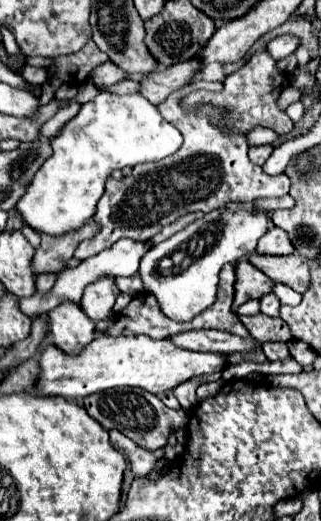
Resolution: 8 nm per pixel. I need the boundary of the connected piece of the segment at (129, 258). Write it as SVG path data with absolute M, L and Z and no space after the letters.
M121 239L121 241L117 241L113 247L109 247L107 251L101 251L99 255L81 261L77 267L59 271L57 281L55 281L55 285L51 287L51 291L47 291L47 293L35 293L35 295L31 295L31 297L27 297L27 299L19 299L19 309L21 309L21 313L27 315L29 319L37 319L37 317L41 317L41 315L47 315L51 309L55 309L57 305L61 305L61 303L65 303L65 301L79 303L83 289L85 289L89 283L95 283L95 281L101 279L101 277L133 277L133 275L137 275L139 261L141 261L141 257L145 255L145 251L147 251L149 247L151 247L151 239L149 239L149 241Z

